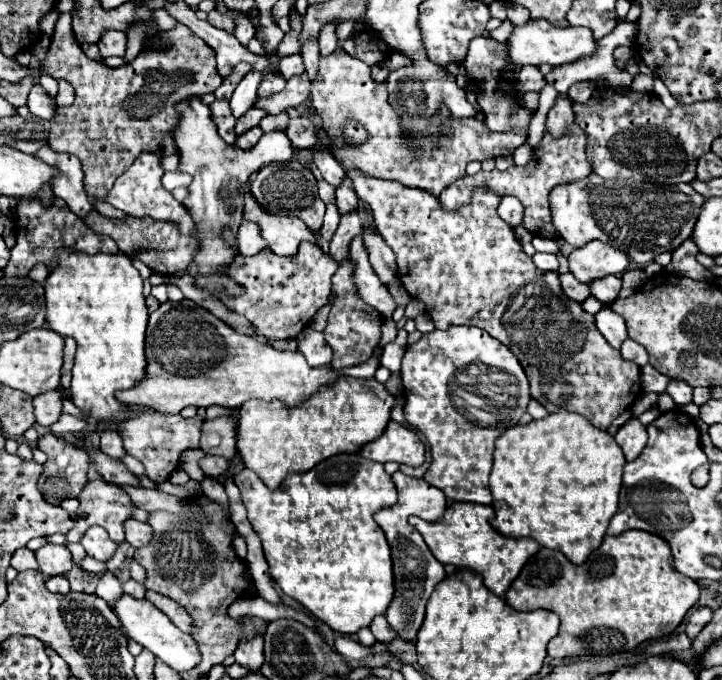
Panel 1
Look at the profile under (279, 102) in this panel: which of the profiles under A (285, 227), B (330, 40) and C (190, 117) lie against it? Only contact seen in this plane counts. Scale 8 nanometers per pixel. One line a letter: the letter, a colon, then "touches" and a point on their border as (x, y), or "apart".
A: apart
B: apart
C: apart

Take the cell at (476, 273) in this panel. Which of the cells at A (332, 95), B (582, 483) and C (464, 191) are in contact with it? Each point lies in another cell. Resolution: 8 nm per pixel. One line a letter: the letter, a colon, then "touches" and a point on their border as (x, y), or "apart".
A: touches (392, 179)
B: touches (582, 416)
C: touches (470, 197)

